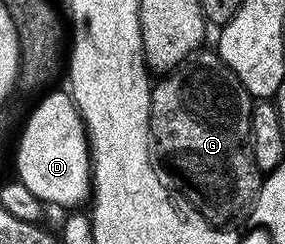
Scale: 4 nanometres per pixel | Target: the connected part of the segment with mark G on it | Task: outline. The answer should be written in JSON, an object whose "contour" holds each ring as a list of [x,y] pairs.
{"contour":[[[199,51],[190,58],[195,69],[172,69],[154,82],[151,91],[151,131],[149,148],[152,162],[164,165],[179,176],[187,197],[199,208],[198,216],[212,223],[227,223],[230,217],[246,210],[259,193],[261,171],[251,150],[251,107],[253,98],[236,78],[233,70],[224,65],[218,52]]]}

